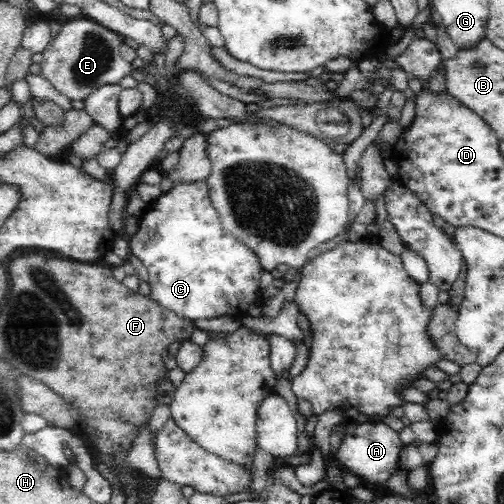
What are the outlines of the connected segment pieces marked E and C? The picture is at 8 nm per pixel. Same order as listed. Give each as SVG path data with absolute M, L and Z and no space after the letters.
M84 15L66 19L62 21L56 38L51 39L43 51L41 76L44 76L54 86L54 89L58 90L60 94L64 94L70 101L84 101L98 86L119 84L120 80L135 70L131 63L126 62L121 56L120 46L122 44L121 35Z
M207 179L198 182L178 182L172 180L172 189L162 192L160 197L148 205L139 218L139 229L132 236L114 232L114 238L126 237L130 254L134 255L149 274L150 298L178 316L195 320L210 320L229 316L240 319L248 314L248 307L259 306L262 302L260 277L263 268L254 251L241 240L223 230L219 214L210 201Z

